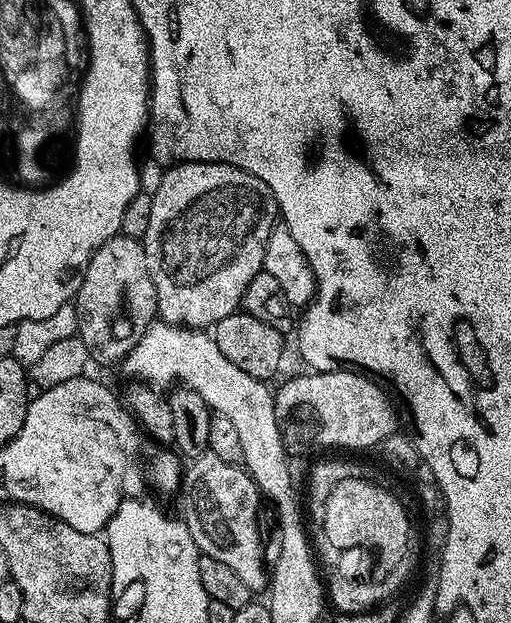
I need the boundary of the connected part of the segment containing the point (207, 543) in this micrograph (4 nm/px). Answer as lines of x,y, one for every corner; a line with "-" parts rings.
202,453
187,462
180,478
179,497
179,516
201,554
226,563
253,591
267,590
270,573
264,561
264,542
256,518
262,508
262,494
249,473
239,464
226,463
218,455

